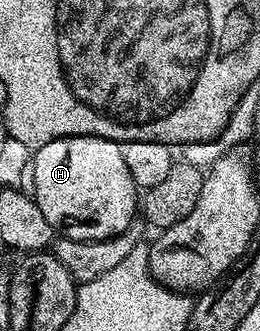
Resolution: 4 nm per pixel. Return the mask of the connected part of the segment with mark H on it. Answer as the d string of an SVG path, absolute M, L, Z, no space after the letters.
M63 137L62 139L54 139L54 143L46 143L40 149L35 150L34 156L34 180L35 190L31 196L36 202L38 211L42 211L42 215L46 215L46 223L50 223L50 227L62 237L69 237L75 241L101 241L102 239L110 239L117 237L122 231L126 231L126 227L130 227L133 221L138 217L138 190L134 179L130 179L130 167L126 167L126 163L122 160L122 151L120 150L121 142L107 141L101 137Z

